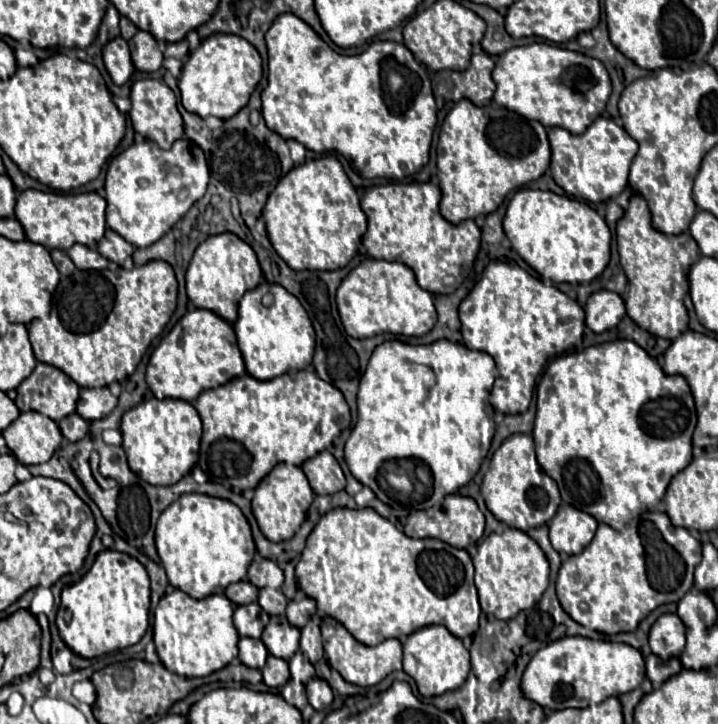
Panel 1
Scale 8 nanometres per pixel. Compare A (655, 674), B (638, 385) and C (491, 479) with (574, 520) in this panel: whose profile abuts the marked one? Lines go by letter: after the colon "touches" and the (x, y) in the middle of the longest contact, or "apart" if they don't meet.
A: apart
B: touches (582, 510)
C: touches (555, 515)

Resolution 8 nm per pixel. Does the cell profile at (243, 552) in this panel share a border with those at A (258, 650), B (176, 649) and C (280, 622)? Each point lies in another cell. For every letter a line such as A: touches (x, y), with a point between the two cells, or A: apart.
A: apart
B: touches (197, 598)
C: apart

